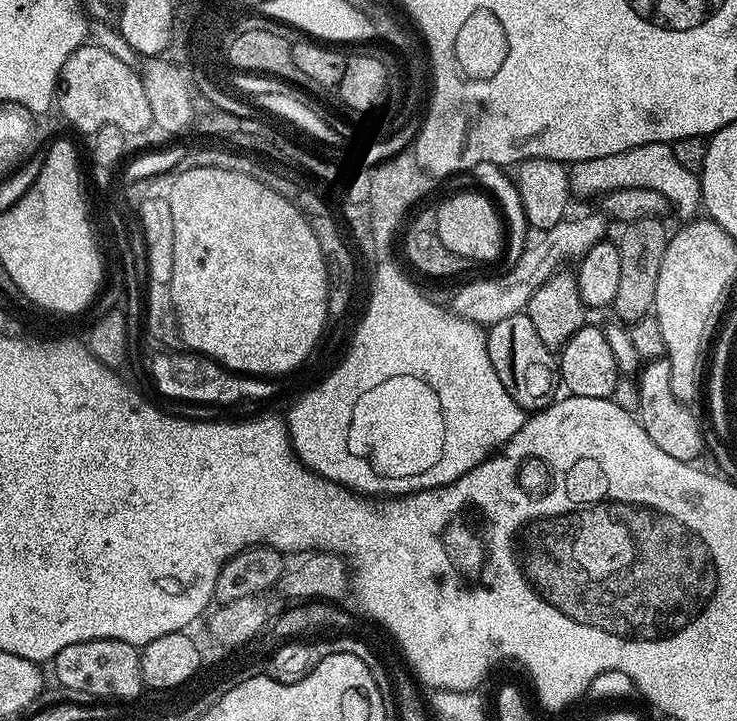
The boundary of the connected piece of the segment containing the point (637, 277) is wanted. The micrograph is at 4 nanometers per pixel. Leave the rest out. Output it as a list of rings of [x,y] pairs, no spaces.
[[[638,219],[623,227],[624,232],[617,241],[616,245],[622,257],[621,280],[618,281],[612,310],[616,312],[615,317],[621,323],[636,322],[638,318],[649,315],[655,305],[658,273],[670,239],[670,230],[663,224],[661,219]]]

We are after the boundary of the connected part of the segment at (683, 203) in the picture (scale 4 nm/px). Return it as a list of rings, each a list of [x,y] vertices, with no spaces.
[[[672,144],[665,148],[648,148],[638,146],[626,150],[622,154],[610,154],[606,158],[590,158],[578,160],[571,165],[568,177],[572,183],[572,192],[578,197],[599,197],[608,192],[608,184],[612,184],[612,172],[624,172],[620,176],[620,184],[628,184],[630,187],[636,184],[639,188],[649,188],[651,184],[660,184],[660,193],[674,205],[684,218],[692,218],[701,211],[700,177],[697,173],[686,170],[675,157]]]

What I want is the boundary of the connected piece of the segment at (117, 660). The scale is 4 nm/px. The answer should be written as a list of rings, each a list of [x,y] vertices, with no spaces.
[[[121,640],[74,642],[74,646],[66,646],[66,650],[57,654],[56,659],[51,661],[50,668],[56,671],[56,680],[62,687],[69,688],[72,692],[81,692],[84,696],[101,696],[104,700],[131,700],[132,702],[146,688],[140,665],[140,648]]]

